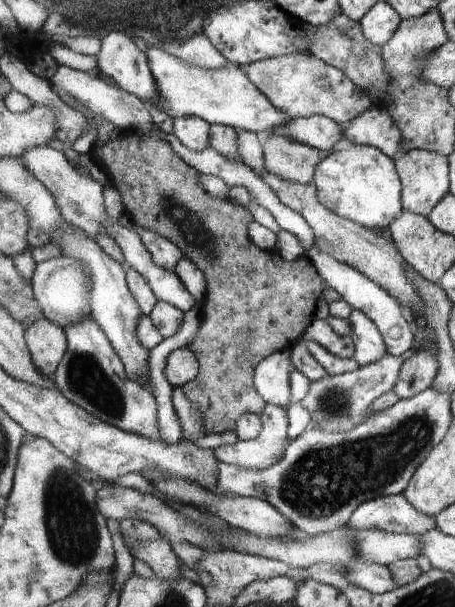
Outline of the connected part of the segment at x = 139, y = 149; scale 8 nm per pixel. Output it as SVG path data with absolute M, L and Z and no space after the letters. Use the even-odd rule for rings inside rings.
M137 130L119 131L111 141L95 145L92 157L110 175L109 183L120 191L126 213L131 219L169 238L186 253L190 261L204 271L208 294L201 308L201 327L187 346L198 359L200 374L182 389L189 401L200 407L207 435L234 431L238 417L244 413L258 416L264 413L266 401L258 393L254 382L257 366L270 355L292 349L302 340L306 329L315 321L314 313L320 295L329 286L307 256L288 262L276 250L265 251L257 247L251 241L247 229L247 225L254 220L253 216L243 206L207 193L198 180L198 171L180 158L172 142L166 142L158 132L142 134ZM239 332L251 332L255 336L249 344L245 344L239 342Z

